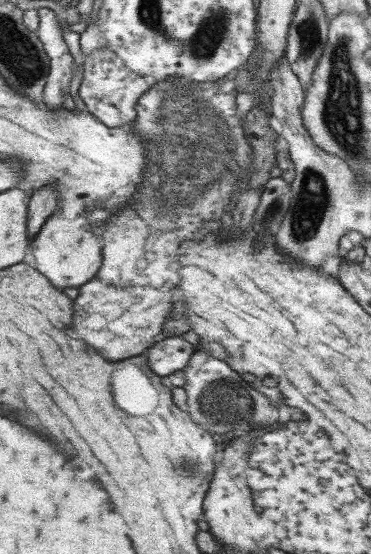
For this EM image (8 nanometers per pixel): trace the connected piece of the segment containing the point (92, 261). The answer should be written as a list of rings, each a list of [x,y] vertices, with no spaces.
[[[54,215],[46,227],[41,229],[42,233],[34,239],[34,255],[38,261],[38,269],[42,269],[42,273],[46,273],[50,277],[50,281],[54,281],[54,285],[58,285],[60,289],[66,287],[82,287],[88,281],[92,281],[104,261],[104,253],[102,253],[102,243],[100,237],[92,231],[88,231],[88,227],[84,225],[82,229],[76,229],[76,225],[64,215]]]

